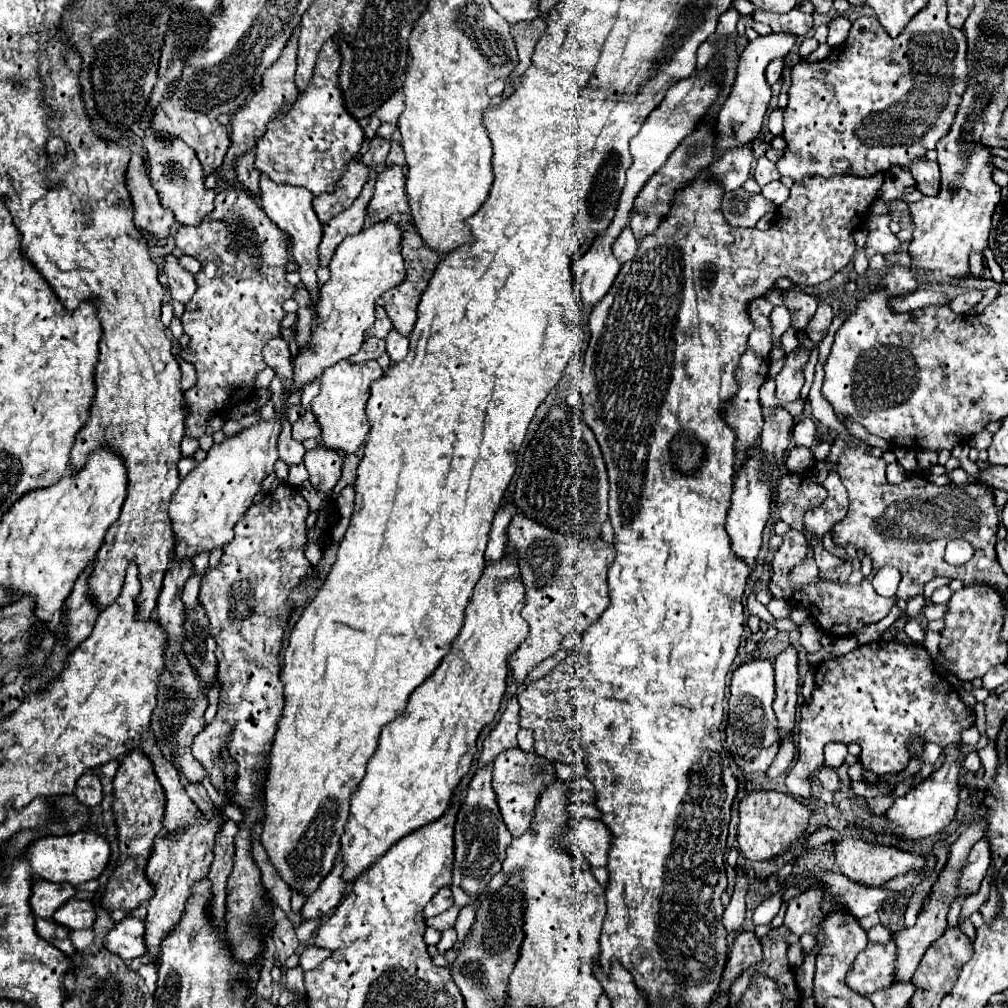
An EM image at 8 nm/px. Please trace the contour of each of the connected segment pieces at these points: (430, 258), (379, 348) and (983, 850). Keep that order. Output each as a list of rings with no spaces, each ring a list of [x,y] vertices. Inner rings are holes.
[[[410,220],[406,226],[400,226],[400,228],[404,232],[404,236],[402,236],[402,256],[404,256],[404,264],[406,264],[406,278],[404,278],[402,284],[398,284],[398,286],[390,288],[388,292],[384,292],[380,300],[382,300],[382,306],[384,306],[386,314],[390,316],[392,324],[394,324],[394,328],[400,330],[404,336],[408,336],[414,328],[414,322],[416,322],[416,306],[420,302],[422,292],[426,290],[426,284],[428,284],[436,264],[438,264],[440,254],[424,244],[422,236],[418,234],[418,228],[416,228],[414,220]]]
[[[368,336],[368,338],[364,338],[364,344],[362,344],[360,352],[356,352],[350,360],[352,360],[352,362],[374,360],[374,358],[378,358],[384,350],[386,350],[386,342],[384,342],[384,340],[376,338],[376,336]]]
[[[980,840],[974,844],[974,848],[970,850],[968,862],[962,870],[962,878],[960,878],[960,894],[974,894],[980,888],[982,878],[986,876],[986,870],[992,862],[992,850],[990,850],[990,840]]]

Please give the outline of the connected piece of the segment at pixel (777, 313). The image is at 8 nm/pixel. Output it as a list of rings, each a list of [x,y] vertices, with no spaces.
[[[780,304],[780,306],[776,306],[776,308],[772,310],[774,344],[776,344],[776,342],[778,342],[778,338],[788,330],[788,326],[790,326],[790,312],[788,312],[788,308],[786,308],[784,304]]]

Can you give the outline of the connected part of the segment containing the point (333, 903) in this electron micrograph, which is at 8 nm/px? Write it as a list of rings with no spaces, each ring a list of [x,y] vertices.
[[[336,860],[334,868],[330,870],[330,874],[324,876],[318,890],[312,896],[308,896],[308,900],[302,908],[302,918],[304,920],[324,916],[338,906],[338,902],[342,900],[342,896],[346,892],[346,882],[342,878],[342,872],[344,872],[344,862]]]

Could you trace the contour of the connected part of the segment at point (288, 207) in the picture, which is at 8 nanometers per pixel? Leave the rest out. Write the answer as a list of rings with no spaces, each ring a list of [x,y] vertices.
[[[260,176],[260,206],[264,208],[264,212],[268,214],[268,218],[272,222],[276,222],[276,226],[280,230],[284,230],[288,236],[292,236],[292,258],[298,262],[298,272],[302,276],[302,284],[306,288],[310,288],[312,294],[312,306],[316,302],[316,294],[318,294],[318,282],[316,282],[316,268],[318,268],[318,244],[322,238],[322,224],[312,208],[312,200],[314,194],[308,192],[306,188],[300,186],[290,186],[290,184],[276,184],[274,180],[270,180],[268,176]]]

